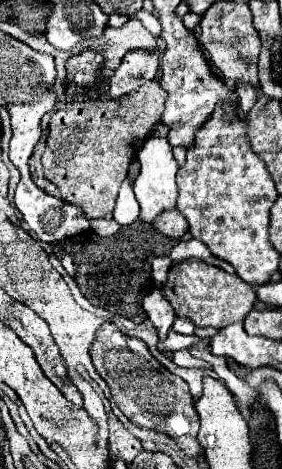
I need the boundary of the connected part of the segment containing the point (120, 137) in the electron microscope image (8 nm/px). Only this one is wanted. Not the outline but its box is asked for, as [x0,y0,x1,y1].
[42,80,168,220]

